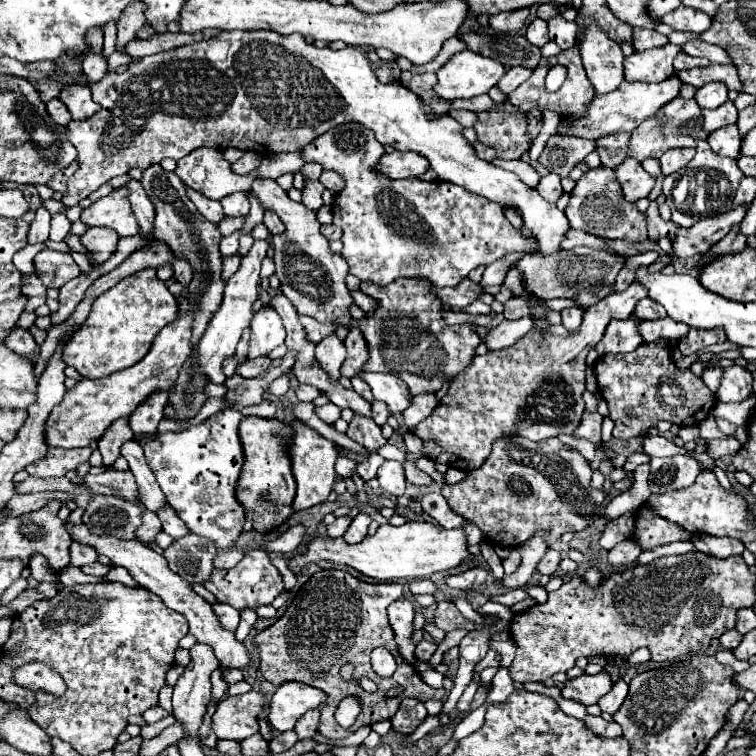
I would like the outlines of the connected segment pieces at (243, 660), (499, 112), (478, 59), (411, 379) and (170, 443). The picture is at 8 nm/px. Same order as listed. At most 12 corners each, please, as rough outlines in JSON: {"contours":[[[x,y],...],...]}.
{"contours":[[[65,521],[73,541],[129,569],[135,581],[189,621],[221,667],[249,665],[251,653],[221,629],[211,605],[137,539],[93,535]],[[477,111],[477,139],[499,159],[529,153],[525,113]],[[465,49],[439,71],[443,99],[487,93],[505,67]],[[429,279],[361,283],[377,299],[363,371],[437,393],[481,343],[447,325]],[[239,411],[145,443],[167,503],[217,549],[241,535]]]}

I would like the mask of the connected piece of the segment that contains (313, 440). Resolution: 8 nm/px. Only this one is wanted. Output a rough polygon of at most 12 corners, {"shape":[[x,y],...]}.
{"shape":[[301,421],[289,443],[293,509],[323,503],[335,483],[335,443]]}

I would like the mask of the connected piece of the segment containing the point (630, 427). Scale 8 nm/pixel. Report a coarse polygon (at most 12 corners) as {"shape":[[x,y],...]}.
{"shape":[[669,343],[595,363],[613,437],[697,425],[715,395]]}

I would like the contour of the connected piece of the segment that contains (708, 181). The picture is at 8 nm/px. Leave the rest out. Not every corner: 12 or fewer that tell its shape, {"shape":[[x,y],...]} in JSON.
{"shape":[[697,141],[689,195],[671,221],[691,227],[729,211],[743,179],[737,161]]}

